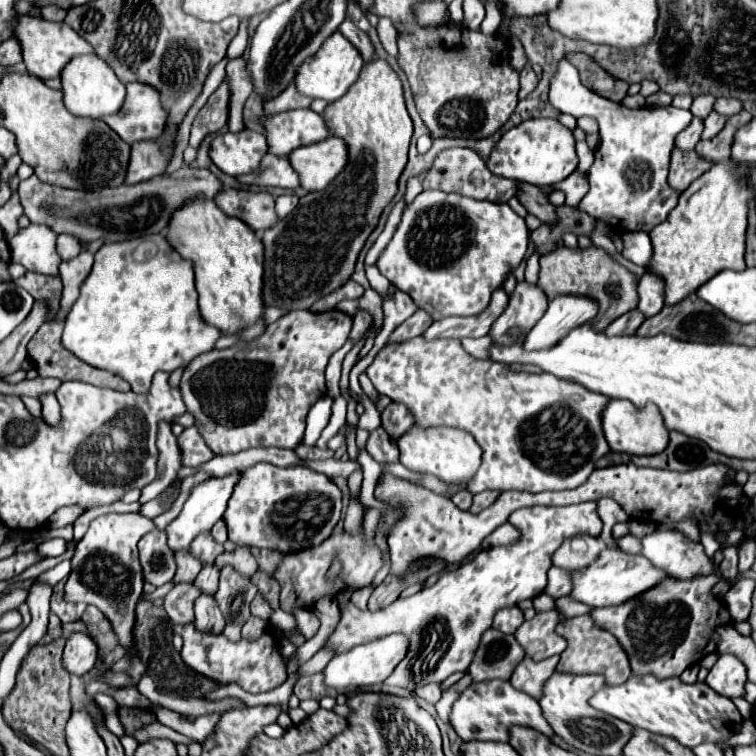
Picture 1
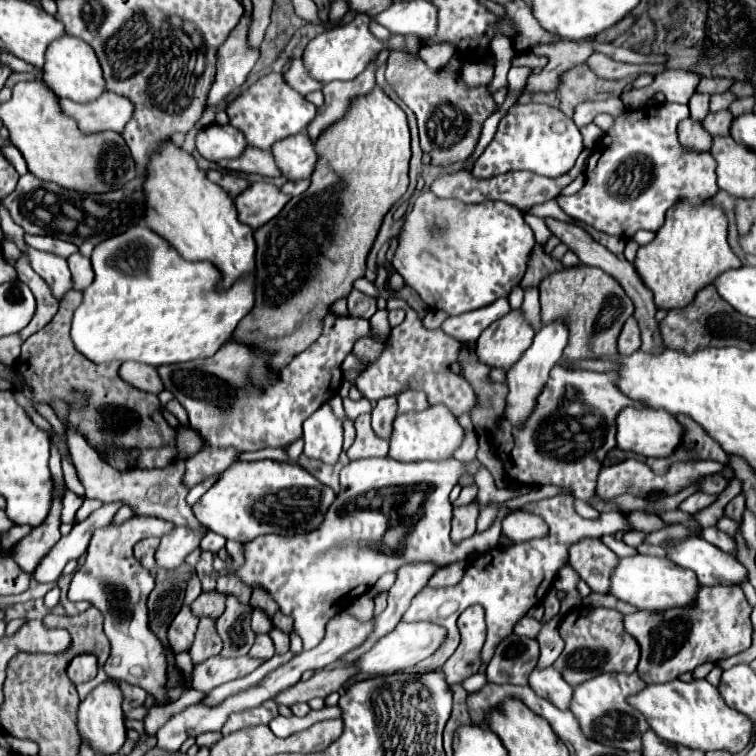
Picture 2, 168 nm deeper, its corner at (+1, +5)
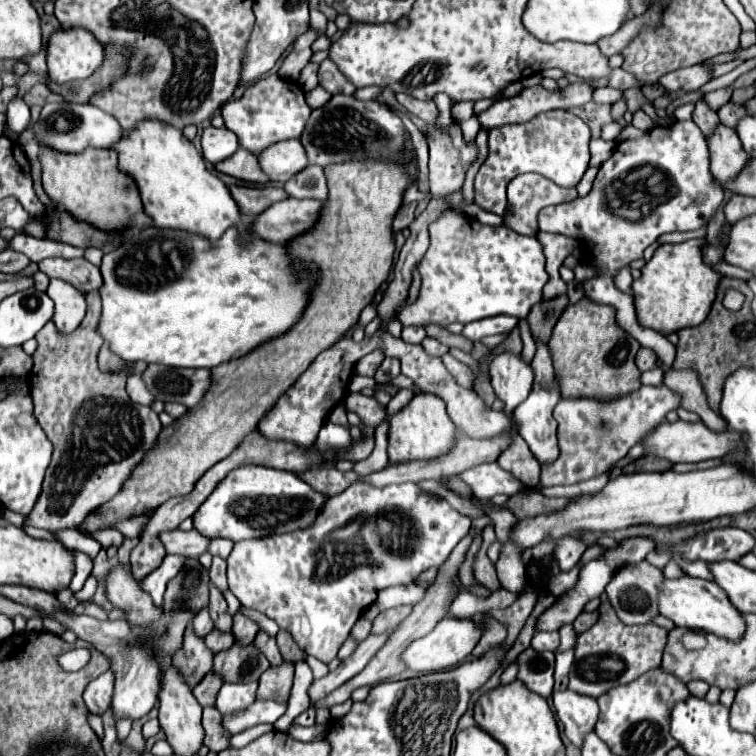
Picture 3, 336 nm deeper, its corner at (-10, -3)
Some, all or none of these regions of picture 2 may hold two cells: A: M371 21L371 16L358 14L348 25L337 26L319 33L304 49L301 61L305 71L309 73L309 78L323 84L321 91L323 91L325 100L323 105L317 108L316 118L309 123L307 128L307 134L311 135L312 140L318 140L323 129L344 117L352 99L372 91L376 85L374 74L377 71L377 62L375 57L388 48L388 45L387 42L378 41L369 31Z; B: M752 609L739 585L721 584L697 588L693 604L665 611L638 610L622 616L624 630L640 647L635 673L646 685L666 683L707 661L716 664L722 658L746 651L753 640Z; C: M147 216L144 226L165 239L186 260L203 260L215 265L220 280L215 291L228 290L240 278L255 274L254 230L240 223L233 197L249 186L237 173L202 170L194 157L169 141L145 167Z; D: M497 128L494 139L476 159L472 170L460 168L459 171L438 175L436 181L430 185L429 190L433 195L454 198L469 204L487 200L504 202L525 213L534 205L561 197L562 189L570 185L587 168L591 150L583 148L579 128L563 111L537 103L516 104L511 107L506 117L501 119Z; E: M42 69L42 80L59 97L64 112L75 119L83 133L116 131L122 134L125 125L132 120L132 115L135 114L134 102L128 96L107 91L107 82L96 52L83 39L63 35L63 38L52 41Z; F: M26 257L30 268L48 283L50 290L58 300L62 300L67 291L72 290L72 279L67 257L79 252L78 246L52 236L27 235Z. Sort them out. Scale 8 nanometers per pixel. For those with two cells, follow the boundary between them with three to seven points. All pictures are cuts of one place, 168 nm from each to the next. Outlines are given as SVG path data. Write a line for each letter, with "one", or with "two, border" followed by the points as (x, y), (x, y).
A: two, border (374, 58), (354, 78), (348, 81), (331, 81), (323, 84)
B: one
C: two, border (205, 170), (206, 177), (215, 182), (232, 198)
D: two, border (583, 148), (571, 168), (557, 177), (530, 170), (510, 170), (479, 178), (471, 170)
E: two, border (107, 92), (103, 92), (94, 101), (89, 102), (75, 102), (68, 98), (59, 98)
F: two, border (26, 244), (38, 249), (51, 251), (66, 258)

